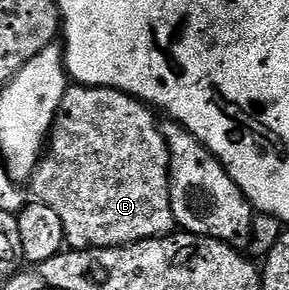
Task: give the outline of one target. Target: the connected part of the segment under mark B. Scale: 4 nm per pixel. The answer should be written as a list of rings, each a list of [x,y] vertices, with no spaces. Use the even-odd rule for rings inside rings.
[[[71,84],[67,88],[64,99],[60,103],[58,113],[54,116],[54,128],[50,130],[48,148],[44,156],[38,162],[32,178],[34,193],[41,204],[52,207],[56,215],[60,215],[60,223],[64,223],[64,235],[66,245],[72,249],[107,249],[117,245],[132,245],[137,241],[146,241],[149,237],[164,237],[167,233],[173,233],[176,222],[172,215],[172,199],[170,198],[170,152],[166,146],[166,134],[154,122],[154,117],[143,102],[138,98],[122,93],[118,89],[105,89],[104,87],[88,87],[87,85]]]

